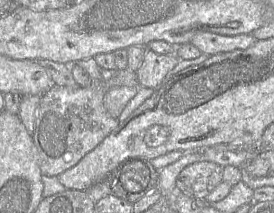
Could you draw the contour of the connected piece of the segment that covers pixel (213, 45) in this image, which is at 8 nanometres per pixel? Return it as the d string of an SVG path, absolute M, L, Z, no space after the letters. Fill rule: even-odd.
M199 32L189 43L198 48L201 53L211 56L221 52L246 49L255 42L256 39L252 34L225 36L212 32Z

